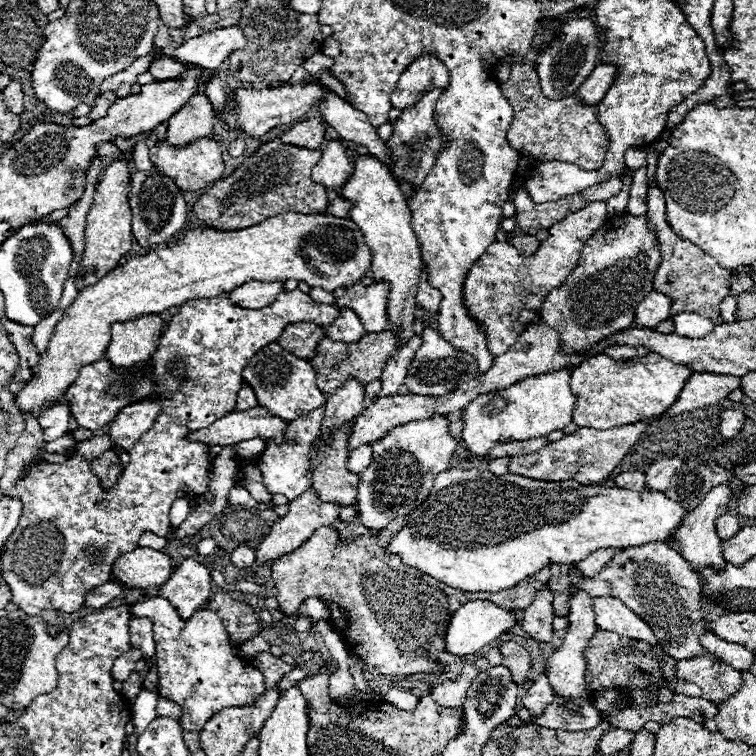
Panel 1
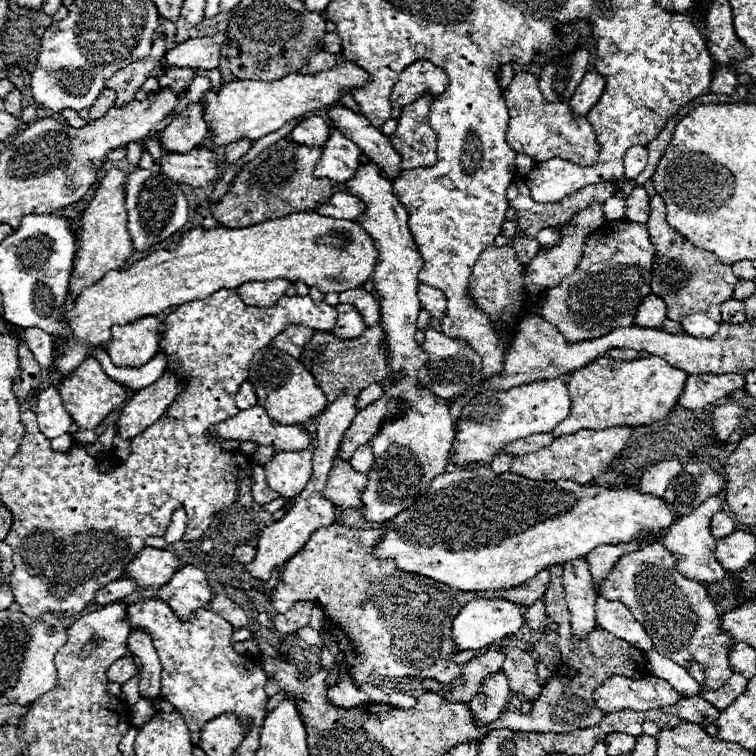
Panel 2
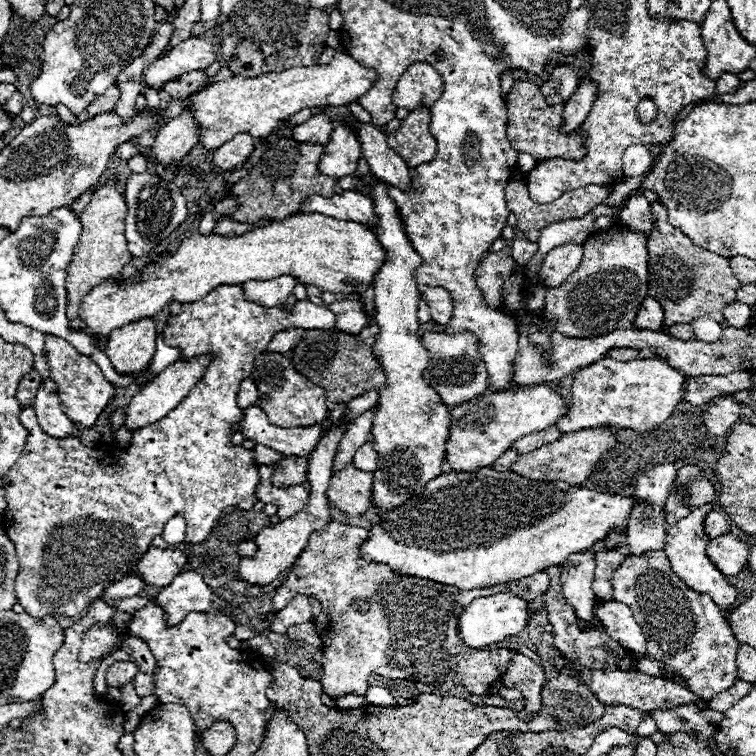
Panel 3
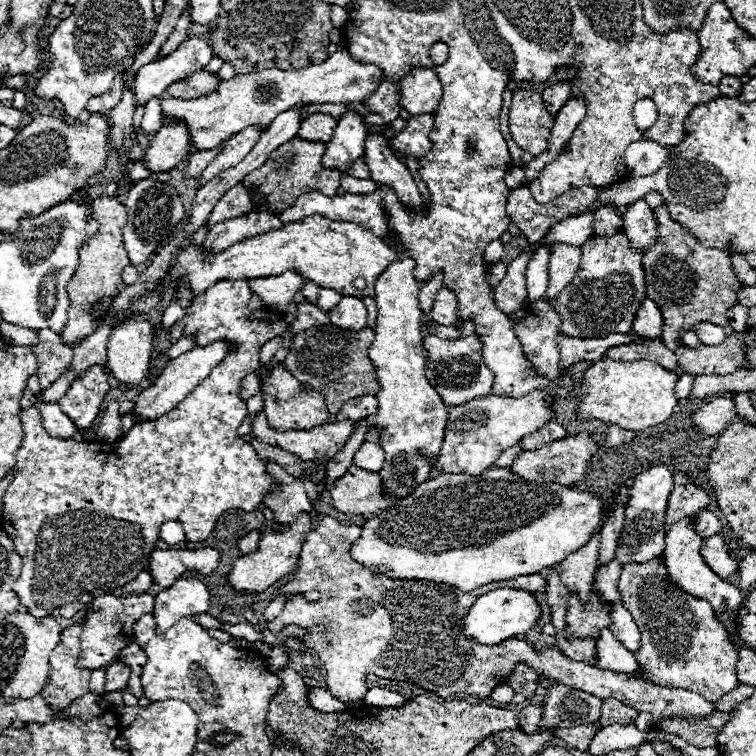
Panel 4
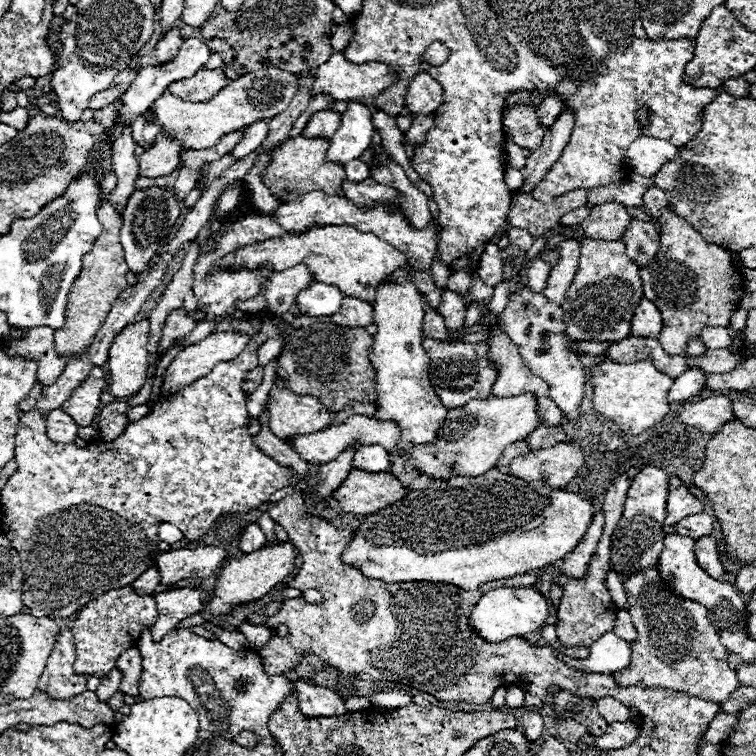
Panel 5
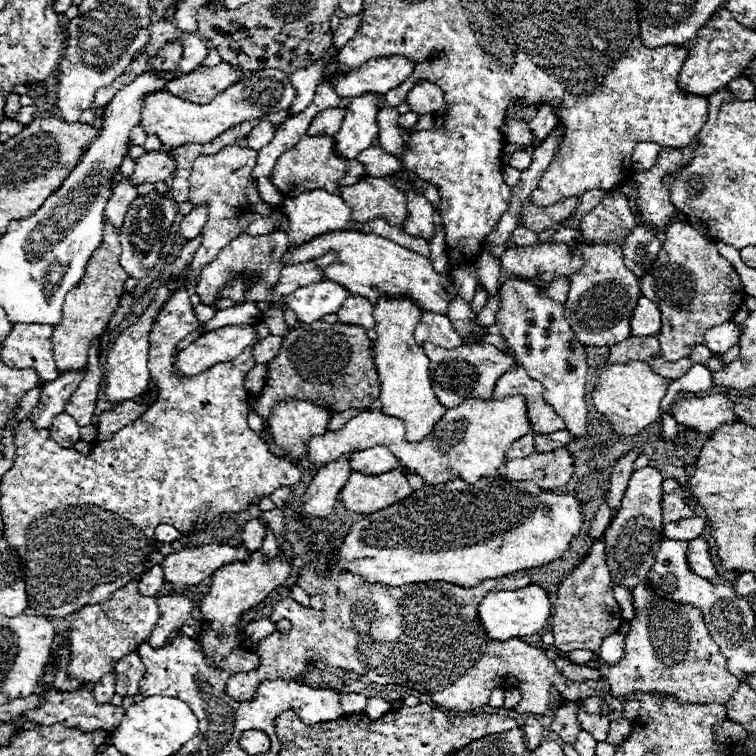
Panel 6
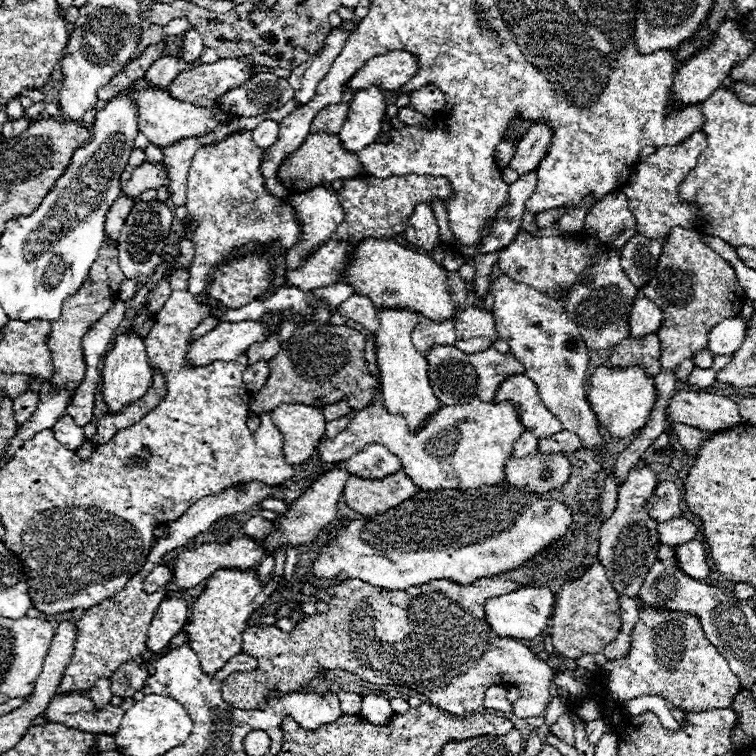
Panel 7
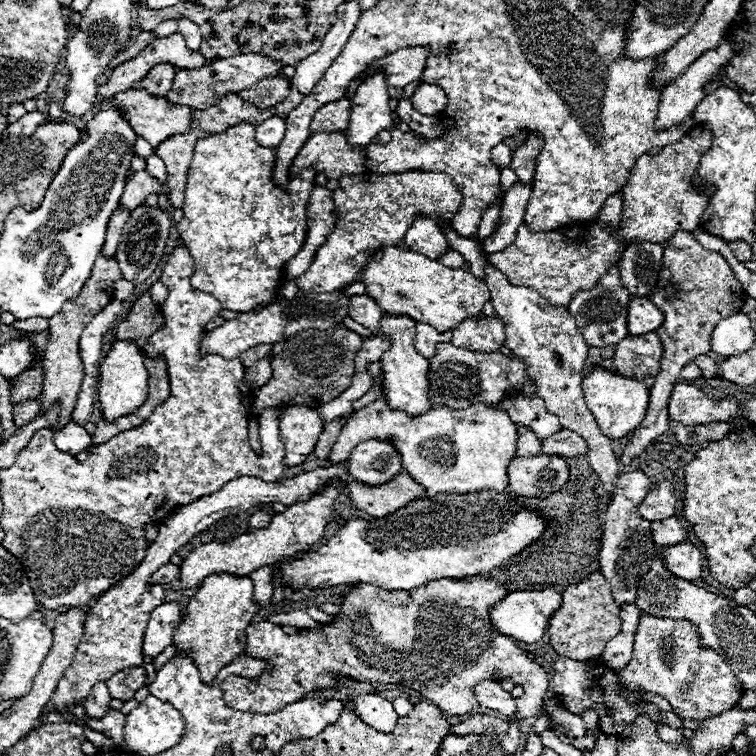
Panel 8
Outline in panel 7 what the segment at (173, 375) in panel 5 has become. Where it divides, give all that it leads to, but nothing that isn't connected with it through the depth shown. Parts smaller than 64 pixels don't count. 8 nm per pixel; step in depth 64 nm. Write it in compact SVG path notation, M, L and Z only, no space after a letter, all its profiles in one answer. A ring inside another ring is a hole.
M242 320L242 322L222 322L206 336L192 342L188 360L194 366L210 364L214 360L236 360L254 342L262 342L272 336L262 320Z

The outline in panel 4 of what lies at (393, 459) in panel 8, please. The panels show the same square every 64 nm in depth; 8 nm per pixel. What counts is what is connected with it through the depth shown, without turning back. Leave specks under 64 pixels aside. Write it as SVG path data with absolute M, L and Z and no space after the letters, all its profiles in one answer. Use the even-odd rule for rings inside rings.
M364 442L354 456L354 466L368 472L380 472L380 468L384 466L384 450L380 448L380 444Z

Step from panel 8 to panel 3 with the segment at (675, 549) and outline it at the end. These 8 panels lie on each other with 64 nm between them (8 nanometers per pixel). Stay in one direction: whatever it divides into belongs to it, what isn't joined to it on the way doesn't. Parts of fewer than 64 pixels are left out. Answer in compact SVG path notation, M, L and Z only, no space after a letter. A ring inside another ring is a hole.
M724 534L718 538L710 538L706 556L714 560L714 566L718 566L724 576L736 576L746 566L748 546L734 534Z

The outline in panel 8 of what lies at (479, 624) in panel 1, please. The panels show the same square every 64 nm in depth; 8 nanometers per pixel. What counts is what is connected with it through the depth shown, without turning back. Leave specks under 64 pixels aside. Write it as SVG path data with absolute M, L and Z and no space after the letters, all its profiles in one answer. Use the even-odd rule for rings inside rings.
M520 590L520 592L510 592L504 600L500 600L490 610L490 620L500 634L512 636L512 638L526 642L526 644L532 644L532 642L538 642L544 636L544 632L548 628L548 620L554 616L554 612L560 606L562 606L560 594L554 592L554 590L540 590L540 592Z

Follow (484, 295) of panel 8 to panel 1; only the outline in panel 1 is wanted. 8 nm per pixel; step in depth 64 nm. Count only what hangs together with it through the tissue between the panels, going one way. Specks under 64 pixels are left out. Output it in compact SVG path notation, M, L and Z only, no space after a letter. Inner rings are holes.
M282 212L274 218L268 218L260 224L254 224L244 230L214 230L214 228L194 228L186 232L182 240L178 240L172 248L158 248L148 252L146 256L136 256L126 264L110 270L100 282L86 286L80 290L78 298L68 306L62 314L62 320L56 324L50 346L46 354L40 358L36 366L34 378L16 394L16 404L22 414L32 412L36 418L46 400L62 400L66 388L78 378L82 366L100 360L110 342L110 326L116 322L128 322L146 314L160 314L172 306L180 306L188 300L198 298L214 298L220 292L232 292L238 284L246 284L246 280L258 282L274 282L274 280L302 280L308 286L318 286L326 292L334 292L338 288L350 288L358 280L362 280L372 264L372 250L364 240L360 228L346 218L334 218L324 214L296 214Z

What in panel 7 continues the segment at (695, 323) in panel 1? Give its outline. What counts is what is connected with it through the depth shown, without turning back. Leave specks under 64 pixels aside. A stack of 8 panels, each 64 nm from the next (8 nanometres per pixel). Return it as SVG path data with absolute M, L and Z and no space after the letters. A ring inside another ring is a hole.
M726 318L718 322L708 334L708 350L712 354L734 354L746 340L746 320L744 318Z

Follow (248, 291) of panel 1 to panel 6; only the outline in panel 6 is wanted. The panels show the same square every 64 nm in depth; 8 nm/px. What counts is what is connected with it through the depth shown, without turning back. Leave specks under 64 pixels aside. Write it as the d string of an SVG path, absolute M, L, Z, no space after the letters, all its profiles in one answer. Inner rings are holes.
M330 250L330 252L326 252L324 256L320 256L316 260L300 262L300 264L282 268L280 282L276 284L274 294L272 294L272 302L278 302L280 296L290 294L290 292L294 292L298 288L304 288L304 286L310 286L310 284L316 284L316 282L324 282L322 268L330 266L336 258L338 258L338 254L334 250Z

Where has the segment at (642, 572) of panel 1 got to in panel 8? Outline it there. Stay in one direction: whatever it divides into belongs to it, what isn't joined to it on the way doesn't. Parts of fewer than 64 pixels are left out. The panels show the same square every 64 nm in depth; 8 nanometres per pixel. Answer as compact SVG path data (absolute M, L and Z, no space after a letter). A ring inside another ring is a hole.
M648 614L640 616L632 660L616 674L628 690L644 688L646 692L660 694L670 702L672 710L680 718L696 722L736 708L744 692L742 682L734 676L730 666L714 650L700 646L694 624L688 620L654 618Z

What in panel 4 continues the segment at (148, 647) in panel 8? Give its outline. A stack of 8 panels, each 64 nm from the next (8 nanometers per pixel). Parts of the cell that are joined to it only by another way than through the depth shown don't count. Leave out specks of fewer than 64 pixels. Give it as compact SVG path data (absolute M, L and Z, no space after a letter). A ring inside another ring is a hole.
M178 578L170 588L156 594L156 612L154 612L156 632L166 632L184 616L204 614L208 606L210 592L200 580Z

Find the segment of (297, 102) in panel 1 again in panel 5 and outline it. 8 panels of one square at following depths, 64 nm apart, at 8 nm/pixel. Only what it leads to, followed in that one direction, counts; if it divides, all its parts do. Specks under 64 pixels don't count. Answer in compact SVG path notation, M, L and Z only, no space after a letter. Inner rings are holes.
M334 52L322 66L312 68L310 74L316 74L316 82L312 86L312 94L328 92L334 96L338 102L340 100L362 100L362 98L372 98L378 96L378 92L384 92L394 80L398 78L398 72L382 62L366 62L366 64L352 64L344 58L342 52ZM266 68L230 80L230 84L226 84L226 88L222 88L208 102L186 102L166 92L150 106L152 112L148 114L148 118L156 122L164 134L178 140L184 148L210 148L228 132L234 132L242 126L250 126L256 120L274 118L276 114L284 112L296 92L296 74L290 74L280 68Z

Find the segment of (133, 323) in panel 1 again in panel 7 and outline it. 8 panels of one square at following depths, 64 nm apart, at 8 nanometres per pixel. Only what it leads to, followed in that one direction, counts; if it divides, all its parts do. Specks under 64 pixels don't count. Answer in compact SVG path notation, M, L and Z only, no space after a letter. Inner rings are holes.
M160 280L158 286L148 294L148 298L150 298L150 312L156 314L164 306L168 296L170 296L170 284L168 284L168 280ZM120 334L116 336L112 348L108 350L108 354L102 360L102 400L108 406L108 414L118 414L122 412L124 406L134 404L136 400L140 400L150 384L152 384L152 370L148 366L148 358L146 358L146 346L144 340L138 336L128 336L128 334Z

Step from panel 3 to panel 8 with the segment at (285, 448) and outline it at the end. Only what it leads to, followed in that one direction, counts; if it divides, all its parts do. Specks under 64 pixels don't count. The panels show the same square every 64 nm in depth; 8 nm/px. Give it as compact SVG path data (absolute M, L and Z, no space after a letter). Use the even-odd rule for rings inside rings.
M376 400L346 420L332 446L330 462L346 462L356 444L370 438L392 438L402 454L402 468L426 488L428 496L438 496L440 492L504 492L508 488L506 464L510 464L510 460L516 456L518 432L516 424L504 410L484 404L474 404L466 410L444 406L430 410L424 416L410 418L406 412L390 410L384 400Z

